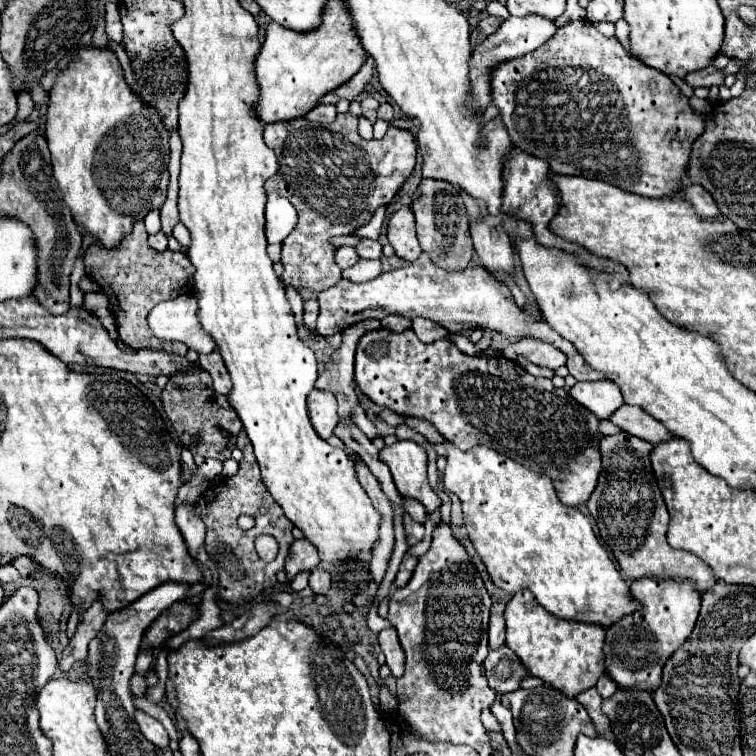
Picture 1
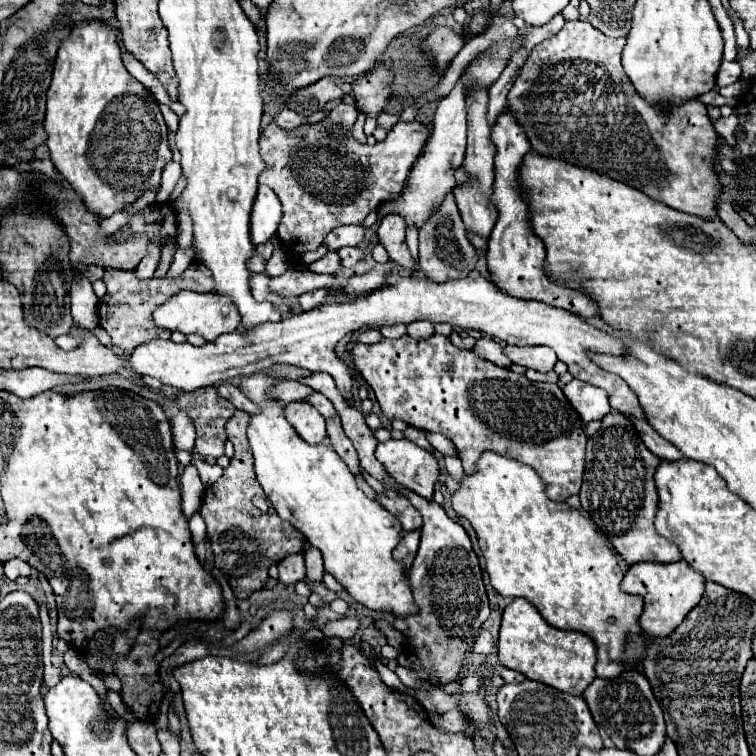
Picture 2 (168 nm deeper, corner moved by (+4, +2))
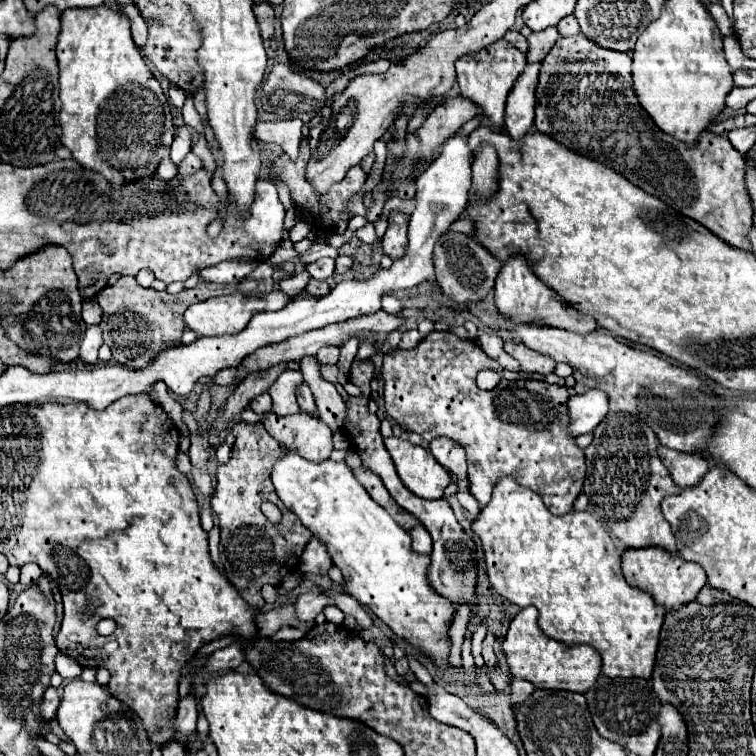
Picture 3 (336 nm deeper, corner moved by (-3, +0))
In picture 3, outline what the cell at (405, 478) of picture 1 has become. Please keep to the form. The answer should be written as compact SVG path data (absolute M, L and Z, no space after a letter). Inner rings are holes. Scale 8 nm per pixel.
M388 437L384 445L394 461L402 483L422 499L440 499L450 485L450 473L432 457L426 447L412 445L410 441Z

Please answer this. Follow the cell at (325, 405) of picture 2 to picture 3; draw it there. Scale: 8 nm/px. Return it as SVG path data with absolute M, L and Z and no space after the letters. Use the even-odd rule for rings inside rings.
M300 385L296 389L296 399L298 399L298 405L300 405L302 411L306 411L310 415L316 415L316 401L314 401L314 395L312 395L308 385Z

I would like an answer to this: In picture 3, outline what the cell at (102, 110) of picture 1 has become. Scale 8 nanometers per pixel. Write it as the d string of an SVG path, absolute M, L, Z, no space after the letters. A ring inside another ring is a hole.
M100 5L92 9L66 9L58 35L56 55L60 63L60 127L62 145L70 149L72 159L82 167L102 173L110 185L122 187L130 181L140 181L156 173L160 161L170 155L174 139L174 123L170 103L146 65L140 49L132 41L130 21L114 11L116 7Z

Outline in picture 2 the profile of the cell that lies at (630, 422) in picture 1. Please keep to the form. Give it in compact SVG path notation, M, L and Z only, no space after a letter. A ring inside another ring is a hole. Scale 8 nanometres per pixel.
M629 417L629 419L631 419L631 423L635 423L635 429L637 429L639 437L643 439L643 443L647 445L647 449L653 455L657 455L663 461L681 461L681 459L685 459L683 453L673 443L663 439L647 421L639 421L635 417Z

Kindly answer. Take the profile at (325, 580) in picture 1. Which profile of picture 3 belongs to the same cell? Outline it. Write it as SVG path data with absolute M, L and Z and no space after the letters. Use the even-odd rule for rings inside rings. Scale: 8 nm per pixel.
M312 537L302 553L300 571L312 573L312 575L328 575L330 567L332 567L332 559L330 559L326 547L318 539Z

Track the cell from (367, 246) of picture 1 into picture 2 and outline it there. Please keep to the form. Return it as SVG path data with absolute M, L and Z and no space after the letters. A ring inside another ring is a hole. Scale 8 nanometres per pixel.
M343 247L337 253L341 257L341 265L343 267L353 267L357 261L363 259L363 251L359 247Z

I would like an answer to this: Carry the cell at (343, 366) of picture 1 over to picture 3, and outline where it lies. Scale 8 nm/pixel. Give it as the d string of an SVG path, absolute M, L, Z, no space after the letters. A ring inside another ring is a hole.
M268 393L258 395L258 397L250 403L250 409L252 409L254 413L266 413L266 411L270 411L270 409L272 409L272 399L270 399L270 395L268 395Z

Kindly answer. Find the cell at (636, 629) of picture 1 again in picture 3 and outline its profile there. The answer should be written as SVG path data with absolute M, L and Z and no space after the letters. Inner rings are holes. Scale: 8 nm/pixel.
M658 547L628 549L622 555L622 573L628 585L650 593L656 605L664 609L680 609L682 605L688 605L696 597L696 593L700 593L700 589L706 585L706 573L698 563L684 561L680 555L666 555L666 551Z

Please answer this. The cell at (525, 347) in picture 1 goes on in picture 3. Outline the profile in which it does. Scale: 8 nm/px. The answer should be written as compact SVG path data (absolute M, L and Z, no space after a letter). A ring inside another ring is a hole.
M504 343L504 349L506 349L508 355L518 359L520 369L524 373L548 375L548 373L554 373L554 369L556 369L556 361L554 359L550 359L550 357L538 353L538 351L532 351L522 343Z

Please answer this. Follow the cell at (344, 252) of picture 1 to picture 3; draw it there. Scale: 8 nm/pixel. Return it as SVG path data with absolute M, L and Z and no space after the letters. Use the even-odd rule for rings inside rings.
M324 257L324 259L318 259L314 263L308 263L306 271L318 281L328 281L334 275L334 259L332 257Z

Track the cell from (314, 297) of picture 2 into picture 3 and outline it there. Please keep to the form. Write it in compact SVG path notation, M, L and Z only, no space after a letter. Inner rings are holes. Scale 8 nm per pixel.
M310 279L310 283L306 285L306 291L308 291L308 295L312 295L312 297L322 297L322 295L330 293L330 287L328 287L328 283L326 283L326 281Z

